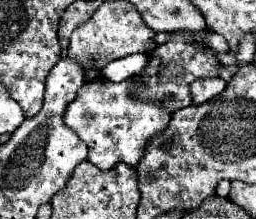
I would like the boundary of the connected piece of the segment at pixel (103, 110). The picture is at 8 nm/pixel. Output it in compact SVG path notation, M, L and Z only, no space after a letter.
M108 79L86 81L64 113L64 123L88 145L88 161L100 169L114 167L120 161L136 167L146 143L170 123L170 115L166 115L162 107L138 103L138 99L130 97L128 89L130 79L122 83L110 83Z

